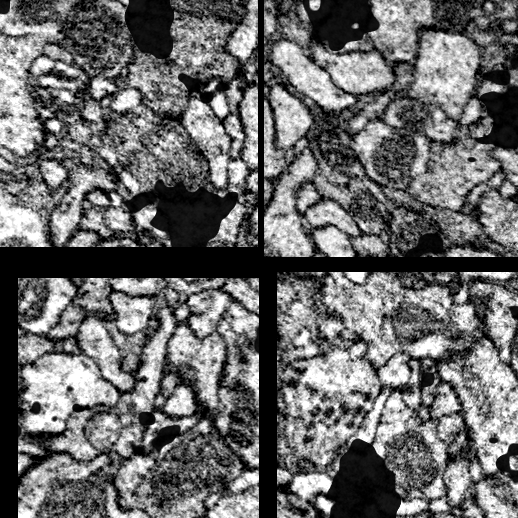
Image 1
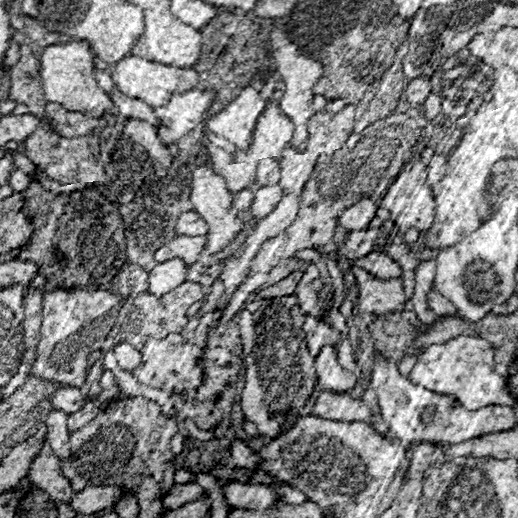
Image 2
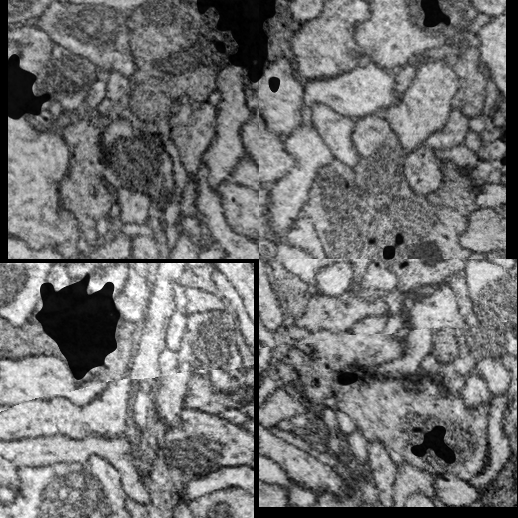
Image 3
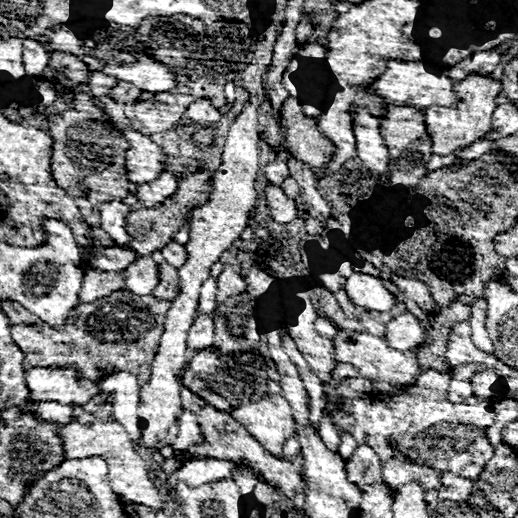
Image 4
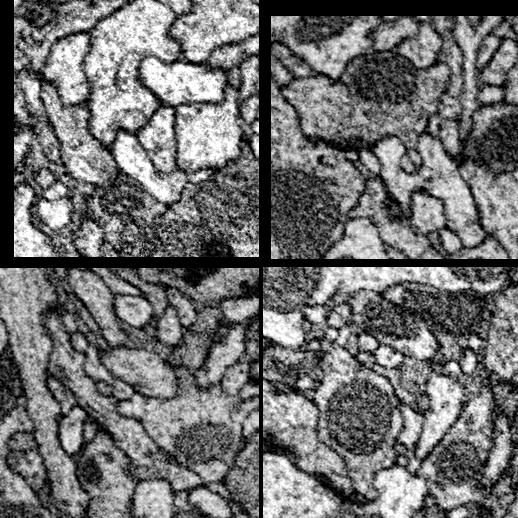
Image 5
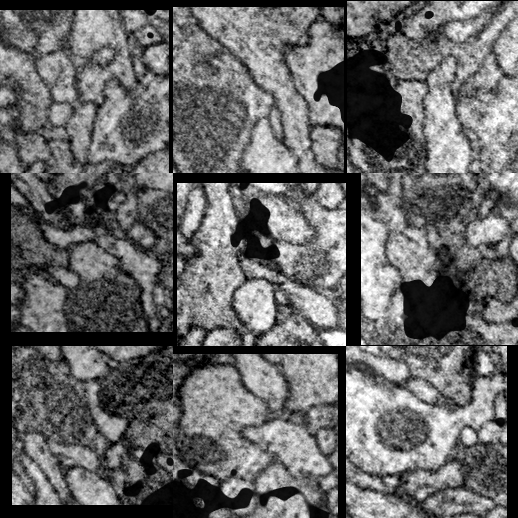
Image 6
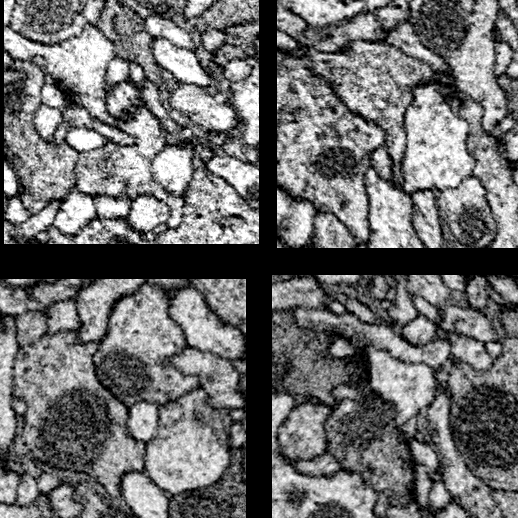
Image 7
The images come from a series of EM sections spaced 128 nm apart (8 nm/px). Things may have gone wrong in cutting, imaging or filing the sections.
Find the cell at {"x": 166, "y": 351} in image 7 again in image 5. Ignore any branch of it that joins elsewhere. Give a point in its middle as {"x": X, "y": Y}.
{"x": 140, "y": 29}

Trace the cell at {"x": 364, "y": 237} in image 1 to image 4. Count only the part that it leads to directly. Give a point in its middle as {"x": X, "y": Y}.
{"x": 418, "y": 302}

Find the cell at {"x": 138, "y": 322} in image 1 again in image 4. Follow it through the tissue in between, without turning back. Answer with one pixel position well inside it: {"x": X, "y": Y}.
{"x": 167, "y": 290}

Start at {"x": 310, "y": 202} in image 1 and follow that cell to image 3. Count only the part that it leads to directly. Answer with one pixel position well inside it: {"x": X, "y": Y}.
{"x": 302, "y": 234}

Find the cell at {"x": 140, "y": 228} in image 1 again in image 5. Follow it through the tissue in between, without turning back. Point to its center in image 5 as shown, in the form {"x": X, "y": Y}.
{"x": 446, "y": 394}

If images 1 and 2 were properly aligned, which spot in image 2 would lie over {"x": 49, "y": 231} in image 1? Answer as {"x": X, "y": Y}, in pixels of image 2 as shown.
{"x": 452, "y": 252}

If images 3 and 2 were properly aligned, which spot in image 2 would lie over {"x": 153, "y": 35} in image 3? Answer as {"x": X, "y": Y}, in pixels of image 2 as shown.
{"x": 387, "y": 39}

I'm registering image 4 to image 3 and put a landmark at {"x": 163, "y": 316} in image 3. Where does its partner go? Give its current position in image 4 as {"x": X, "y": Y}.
{"x": 186, "y": 297}

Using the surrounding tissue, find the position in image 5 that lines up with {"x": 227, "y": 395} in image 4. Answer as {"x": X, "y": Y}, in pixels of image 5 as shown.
{"x": 498, "y": 162}

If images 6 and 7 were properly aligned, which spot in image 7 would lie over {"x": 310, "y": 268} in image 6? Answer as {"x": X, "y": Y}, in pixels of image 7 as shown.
{"x": 221, "y": 144}

